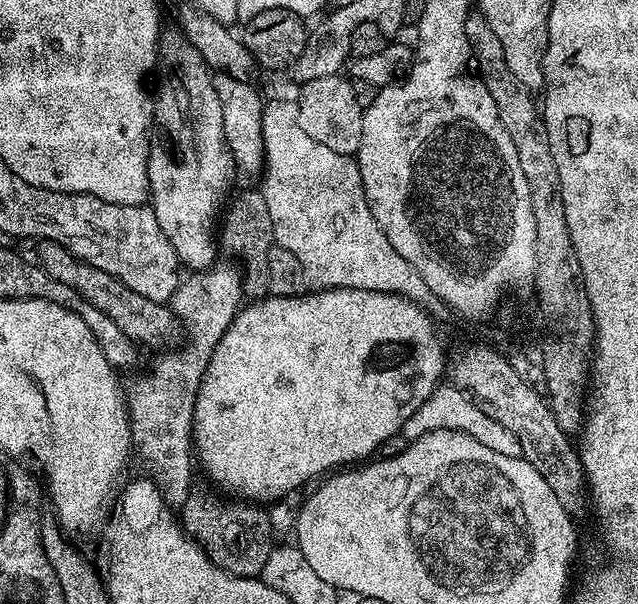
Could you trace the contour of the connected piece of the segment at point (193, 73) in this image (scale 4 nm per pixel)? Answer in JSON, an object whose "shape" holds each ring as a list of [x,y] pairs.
{"shape":[[[172,28],[161,34],[159,61],[178,81],[177,93],[181,97],[169,97],[165,105],[158,104],[155,109],[159,125],[165,128],[161,133],[165,149],[149,150],[149,195],[155,219],[159,219],[163,235],[175,247],[178,262],[189,271],[200,271],[218,260],[213,224],[218,224],[223,209],[221,200],[233,181],[235,166],[224,139],[222,104],[216,93],[214,74],[187,35],[180,28]]]}

